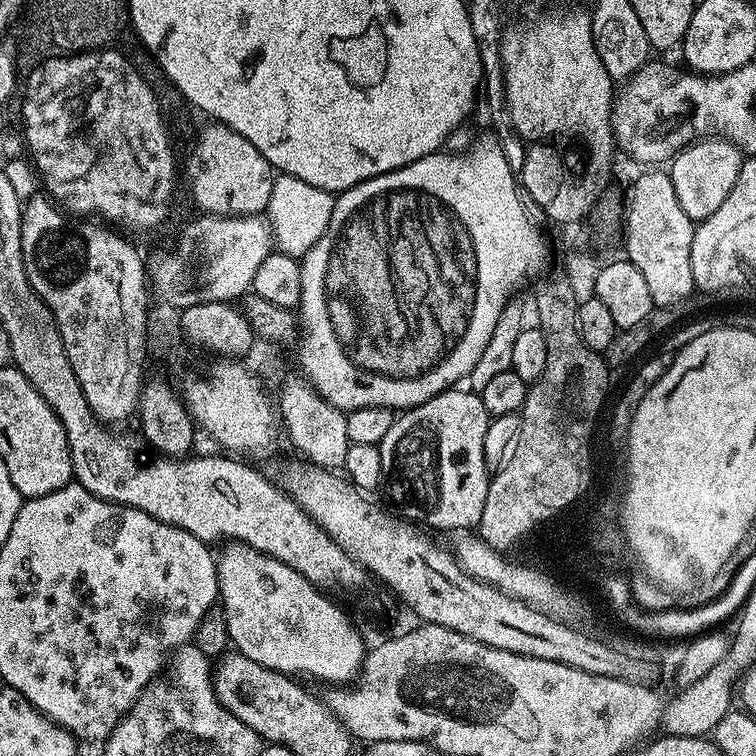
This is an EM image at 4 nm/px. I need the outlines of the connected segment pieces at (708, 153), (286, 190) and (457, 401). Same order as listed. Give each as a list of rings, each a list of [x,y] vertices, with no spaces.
[[[700,138],[689,144],[670,162],[671,167],[676,167],[672,181],[674,194],[678,194],[678,206],[686,210],[693,222],[710,218],[710,214],[714,214],[714,210],[726,202],[730,190],[734,190],[734,182],[738,182],[745,159],[739,145],[725,138]]]
[[[281,175],[272,185],[270,202],[266,209],[266,215],[272,221],[275,247],[287,256],[303,258],[330,226],[335,205],[333,193],[318,190],[318,186],[310,186],[310,182],[302,182],[293,176]]]
[[[453,386],[416,408],[401,411],[378,447],[384,461],[390,461],[386,472],[386,488],[392,492],[404,492],[405,498],[413,500],[436,528],[472,530],[479,525],[482,510],[486,506],[490,469],[484,461],[484,443],[490,417],[480,395],[471,390],[460,390]]]

